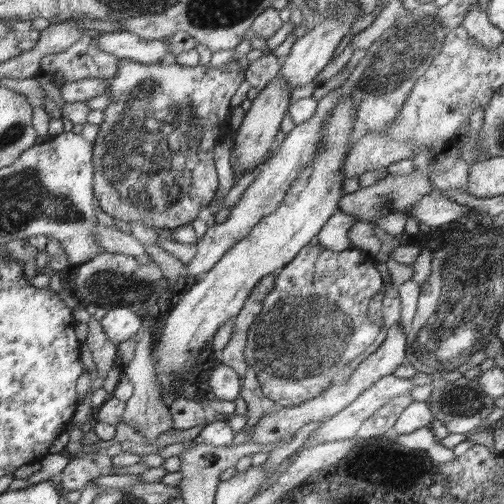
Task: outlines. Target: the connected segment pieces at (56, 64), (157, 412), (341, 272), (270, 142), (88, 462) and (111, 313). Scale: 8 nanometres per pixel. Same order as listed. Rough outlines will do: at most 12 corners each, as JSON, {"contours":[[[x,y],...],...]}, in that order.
{"contours":[[[85,30],[66,50],[40,60],[39,75],[58,87],[118,74],[100,50],[102,31]],[[144,327],[122,367],[134,386],[122,422],[155,445],[173,428]],[[308,244],[279,271],[244,356],[296,406],[380,334],[360,250]],[[272,79],[232,137],[236,180],[264,162],[288,111],[288,81]],[[74,456],[59,475],[60,494],[82,491],[90,480],[114,474],[112,457]],[[107,308],[100,320],[110,341],[134,338],[142,326],[136,309]]]}

